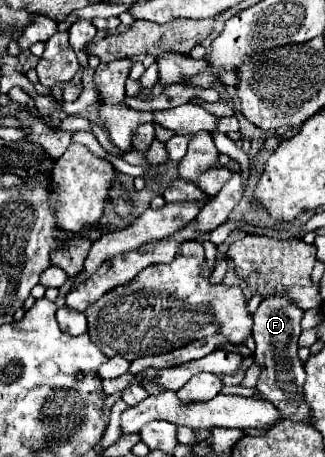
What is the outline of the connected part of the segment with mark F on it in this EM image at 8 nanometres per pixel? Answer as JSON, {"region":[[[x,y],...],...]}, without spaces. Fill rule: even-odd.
{"region":[[[268,297],[260,303],[254,313],[254,341],[256,341],[256,361],[264,365],[264,371],[258,381],[258,391],[262,391],[266,401],[272,401],[280,411],[292,421],[308,421],[308,405],[304,405],[304,365],[298,359],[298,337],[300,337],[300,319],[304,311],[296,307],[288,297]]]}

